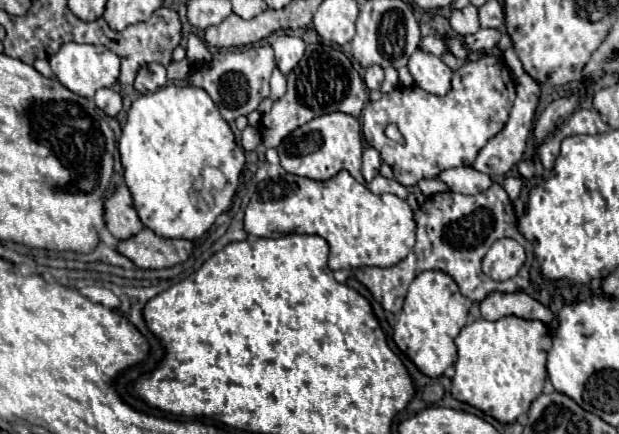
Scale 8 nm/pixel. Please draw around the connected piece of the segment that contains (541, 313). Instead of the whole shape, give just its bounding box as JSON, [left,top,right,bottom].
[481,291,555,325]

